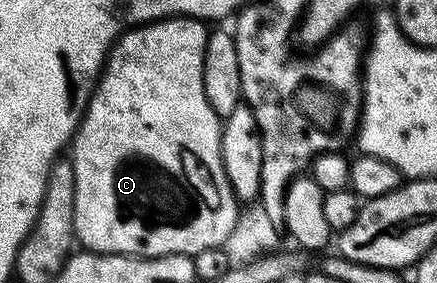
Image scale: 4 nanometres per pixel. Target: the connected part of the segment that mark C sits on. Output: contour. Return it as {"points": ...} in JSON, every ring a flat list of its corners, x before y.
{"points":[[167,17,161,21,151,21,145,25,139,25,133,29,127,30,114,44,106,61,106,66,102,68,102,74,94,88,94,93,90,97,90,102,86,104,85,116,72,140,74,147,74,156,72,162,74,172,76,173,76,205,74,206,74,233,77,242,87,251,97,251,100,255,133,255,143,259,155,259,158,255,189,255,191,257,199,255,204,249,223,246,226,238,232,233,233,227,237,223,240,202,233,189,230,187,229,179,225,175,224,165,221,159,221,134,220,117,208,105,208,97,204,93,204,77,202,76,202,66,204,65,204,49,206,48,206,36,208,27,205,22,199,21,193,17]]}

